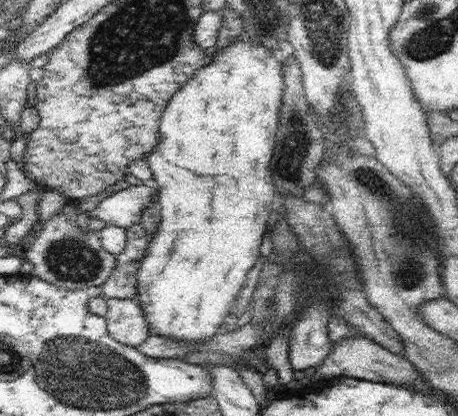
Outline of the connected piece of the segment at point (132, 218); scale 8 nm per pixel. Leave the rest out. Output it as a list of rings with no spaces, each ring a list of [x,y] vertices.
[[[145,185],[129,186],[127,189],[110,195],[104,201],[99,202],[95,210],[86,212],[89,218],[99,219],[106,224],[117,225],[121,228],[129,228],[140,222],[145,207],[155,199],[154,189]]]

